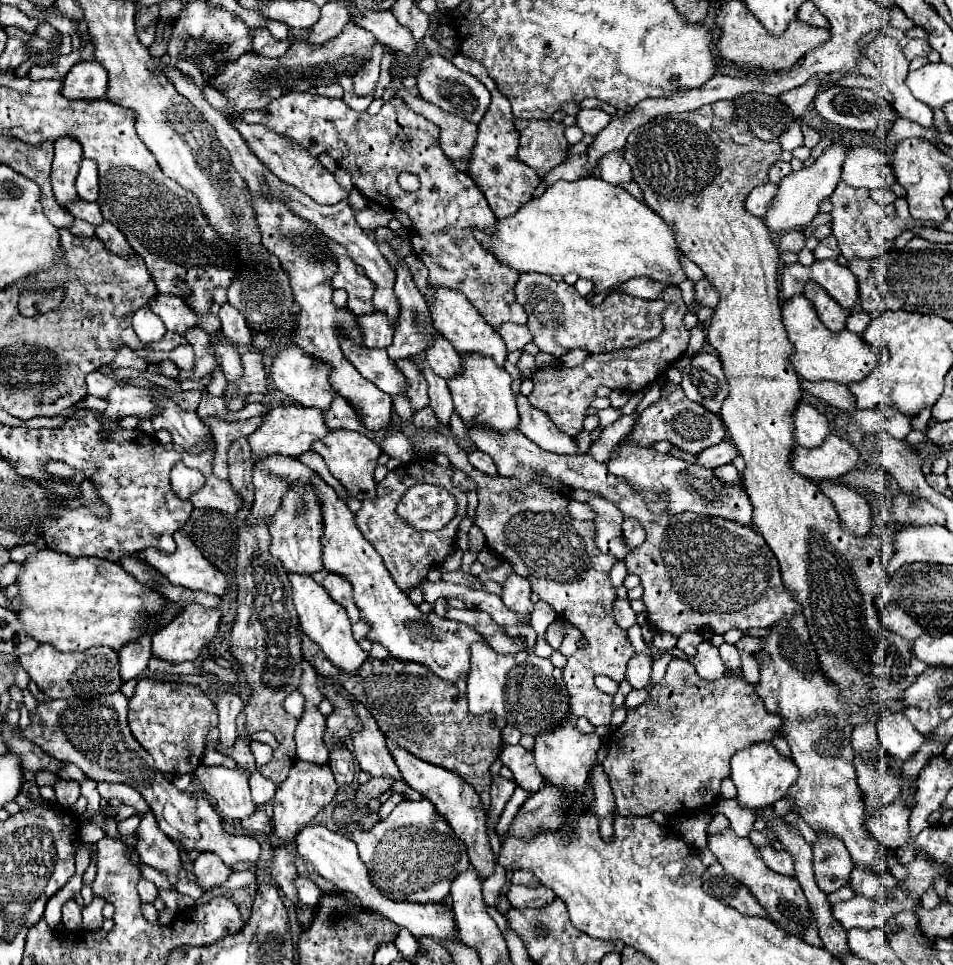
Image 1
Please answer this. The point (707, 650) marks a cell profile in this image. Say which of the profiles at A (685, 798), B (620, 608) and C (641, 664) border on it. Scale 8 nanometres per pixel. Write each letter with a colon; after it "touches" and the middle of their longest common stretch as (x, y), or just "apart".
A: touches (701, 677)
B: apart
C: apart

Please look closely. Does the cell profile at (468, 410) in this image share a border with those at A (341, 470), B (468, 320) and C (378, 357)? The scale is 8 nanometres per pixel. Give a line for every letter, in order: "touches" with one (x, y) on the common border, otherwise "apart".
A: apart
B: touches (485, 355)
C: apart

